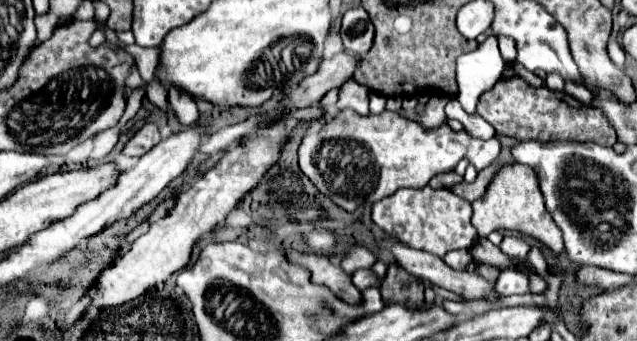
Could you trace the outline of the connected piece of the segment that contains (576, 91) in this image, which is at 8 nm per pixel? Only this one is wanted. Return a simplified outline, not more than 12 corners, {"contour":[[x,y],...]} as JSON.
{"contour":[[574,81],[566,83],[566,93],[590,105],[594,101],[590,91]]}

